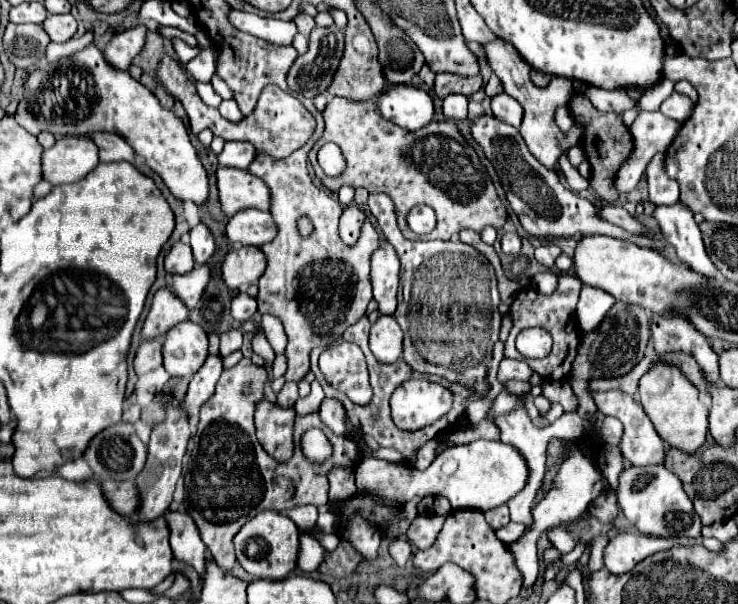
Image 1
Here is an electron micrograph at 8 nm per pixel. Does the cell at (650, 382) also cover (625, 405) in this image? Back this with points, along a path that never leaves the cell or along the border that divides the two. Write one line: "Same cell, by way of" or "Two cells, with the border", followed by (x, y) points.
Two cells, with the border (635, 397), (643, 406), (647, 417), (649, 417), (653, 427), (655, 427), (655, 431), (657, 431), (659, 437), (661, 437), (666, 445)

